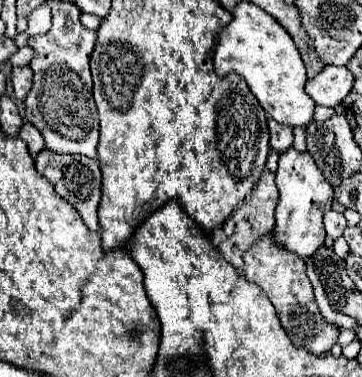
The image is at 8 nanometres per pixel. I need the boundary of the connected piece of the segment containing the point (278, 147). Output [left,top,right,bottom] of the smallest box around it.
[268,118,292,154]

